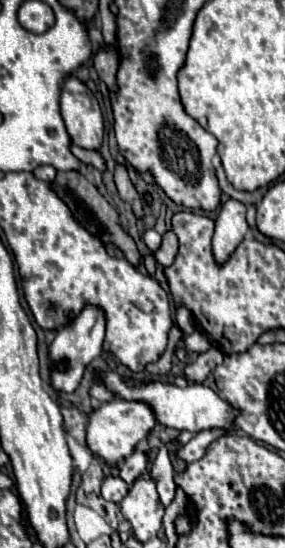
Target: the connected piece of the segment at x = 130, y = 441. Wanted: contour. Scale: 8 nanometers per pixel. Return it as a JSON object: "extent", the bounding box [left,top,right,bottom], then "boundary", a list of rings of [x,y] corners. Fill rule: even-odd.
{"extent":[86,398,156,464],"boundary":[[[116,398],[112,402],[102,404],[100,408],[96,408],[90,414],[86,438],[88,438],[88,446],[94,454],[104,458],[108,464],[116,464],[118,460],[130,456],[136,450],[138,442],[142,442],[154,430],[154,426],[156,426],[156,414],[148,404]]]}

